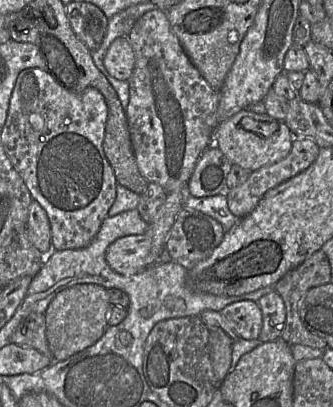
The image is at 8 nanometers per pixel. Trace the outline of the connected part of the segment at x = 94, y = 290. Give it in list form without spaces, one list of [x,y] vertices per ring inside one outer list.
[[[76,284],[58,292],[45,311],[46,338],[52,352],[53,361],[65,360],[95,344],[109,326],[107,315],[111,306],[107,289],[99,284]]]

